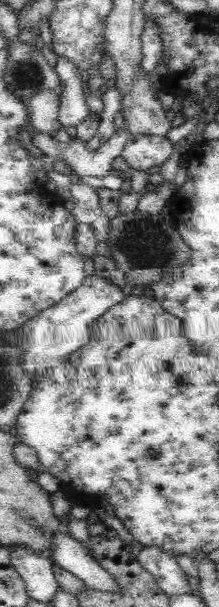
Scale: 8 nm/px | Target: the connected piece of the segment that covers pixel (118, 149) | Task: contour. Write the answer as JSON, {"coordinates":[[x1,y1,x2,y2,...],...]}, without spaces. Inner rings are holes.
{"coordinates":[[124,127,120,132,114,132,113,137,104,143,99,149,95,151,87,151,84,148,84,139,76,138,73,135,69,135,69,139,63,143,57,143,56,141,51,141,46,135,41,135,34,131,34,138,32,141,42,149,44,155,49,155,54,158,67,158,70,168,73,169,79,176,83,177,97,177,104,178,111,174,113,159,118,155,121,155,124,145,127,139,129,139,130,133]]}

